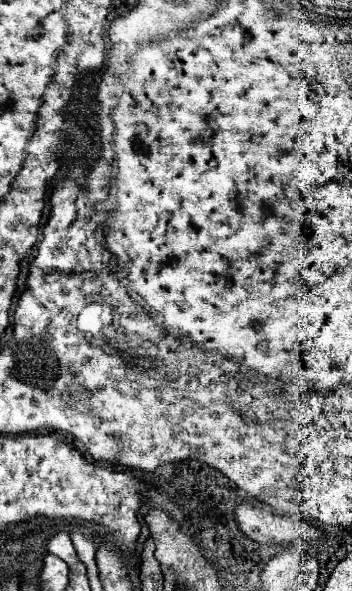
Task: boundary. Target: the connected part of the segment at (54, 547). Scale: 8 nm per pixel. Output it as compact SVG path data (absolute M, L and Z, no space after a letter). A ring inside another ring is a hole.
M56 532L54 536L50 536L50 540L46 544L46 550L50 554L58 556L60 560L64 560L70 566L70 570L74 570L74 572L76 572L76 568L82 568L82 562L78 560L76 550L72 546L72 540L66 532Z

